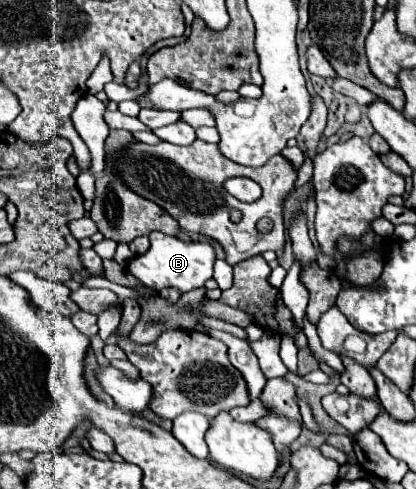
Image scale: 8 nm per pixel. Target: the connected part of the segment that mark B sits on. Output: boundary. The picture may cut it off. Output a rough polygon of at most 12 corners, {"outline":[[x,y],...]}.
{"outline":[[153,231],[127,269],[145,287],[185,291],[213,277],[209,241]]}

